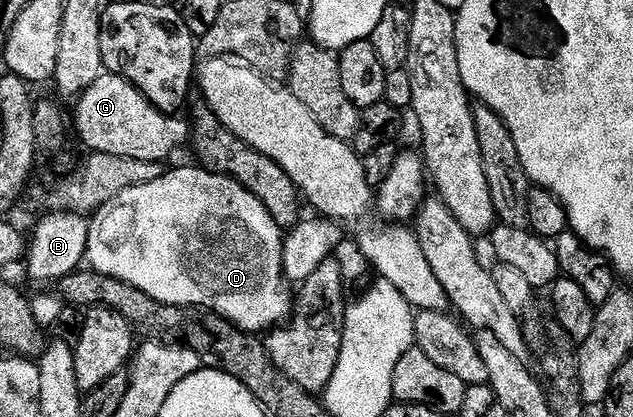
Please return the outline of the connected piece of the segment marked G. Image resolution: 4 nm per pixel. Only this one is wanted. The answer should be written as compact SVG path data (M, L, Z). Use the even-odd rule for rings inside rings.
M102 72L76 99L73 126L86 151L107 156L127 156L127 160L164 163L191 138L191 126L177 114L165 114L155 108L123 76Z

